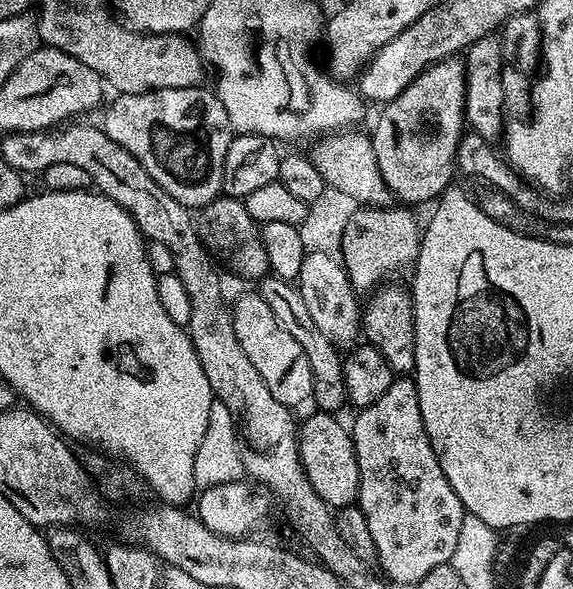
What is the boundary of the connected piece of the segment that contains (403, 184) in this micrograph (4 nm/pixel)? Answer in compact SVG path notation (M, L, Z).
M458 56L446 57L421 71L397 99L380 108L383 110L379 122L369 136L377 155L377 167L381 167L381 175L392 194L403 200L400 202L411 207L422 201L434 202L452 184L458 143L465 132L466 86L466 64Z

